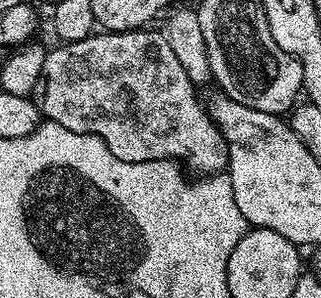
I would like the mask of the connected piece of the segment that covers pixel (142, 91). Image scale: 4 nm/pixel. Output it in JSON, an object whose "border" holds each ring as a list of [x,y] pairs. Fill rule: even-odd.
{"border":[[[154,29],[91,33],[75,43],[63,42],[55,51],[47,50],[44,69],[34,90],[41,118],[64,129],[72,129],[72,133],[99,135],[120,161],[139,163],[173,159],[187,168],[190,166],[198,177],[225,172],[230,158],[224,137],[200,106],[200,99],[198,103],[194,96],[196,85],[172,54],[165,34],[161,30],[150,30]]]}

